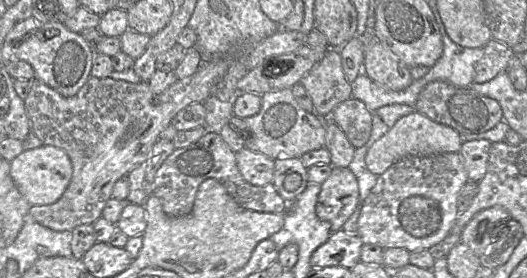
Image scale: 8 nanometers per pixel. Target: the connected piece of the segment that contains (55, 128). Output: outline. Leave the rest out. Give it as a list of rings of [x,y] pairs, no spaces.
[[[224,55],[201,62],[198,70],[184,79],[178,79],[161,93],[154,93],[148,82],[130,83],[111,77],[90,76],[80,90],[71,97],[64,97],[39,79],[32,80],[32,87],[24,100],[25,109],[33,131],[43,142],[63,149],[72,164],[72,177],[62,196],[49,205],[32,205],[29,214],[39,224],[54,231],[72,231],[75,227],[93,224],[111,197],[117,179],[138,163],[145,163],[160,132],[170,124],[173,117],[193,102],[204,102],[213,95],[216,87],[227,73],[231,56]]]

